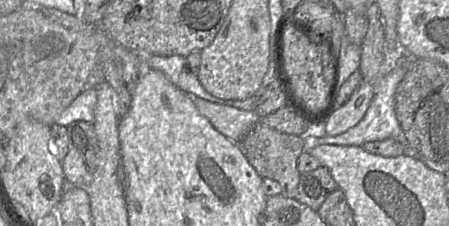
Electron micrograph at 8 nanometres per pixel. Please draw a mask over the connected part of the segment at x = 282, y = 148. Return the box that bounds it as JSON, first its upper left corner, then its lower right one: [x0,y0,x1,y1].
[238,120,304,198]

